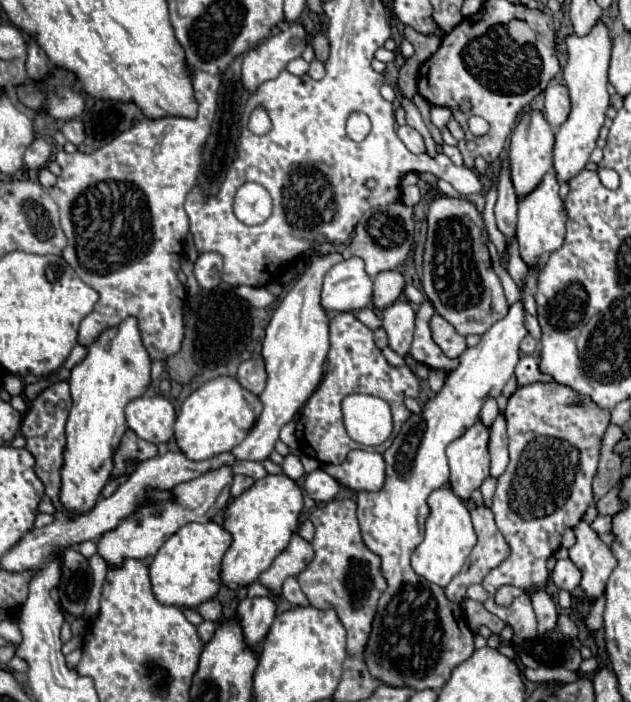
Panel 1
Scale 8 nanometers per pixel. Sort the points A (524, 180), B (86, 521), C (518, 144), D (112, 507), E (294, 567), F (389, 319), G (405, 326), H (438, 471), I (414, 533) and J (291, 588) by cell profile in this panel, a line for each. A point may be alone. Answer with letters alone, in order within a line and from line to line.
A C
B D
E
F G
H I
J

